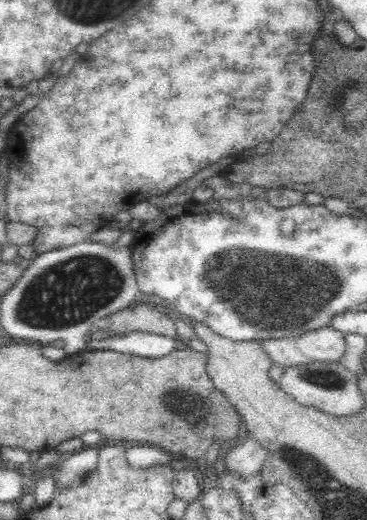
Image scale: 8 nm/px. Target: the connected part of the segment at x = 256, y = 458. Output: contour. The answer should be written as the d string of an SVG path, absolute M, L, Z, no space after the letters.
M256 438L239 439L224 458L226 470L235 470L236 474L258 474L264 466L267 450Z

